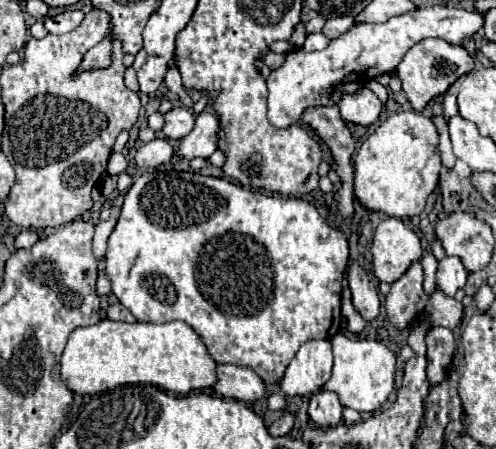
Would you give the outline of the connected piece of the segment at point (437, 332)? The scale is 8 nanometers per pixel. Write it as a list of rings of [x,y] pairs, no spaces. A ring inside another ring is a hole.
[[[432,327],[426,333],[426,357],[428,357],[428,381],[430,387],[438,385],[440,381],[444,381],[444,377],[448,375],[448,367],[452,363],[454,351],[456,351],[456,341],[450,329],[446,327]]]

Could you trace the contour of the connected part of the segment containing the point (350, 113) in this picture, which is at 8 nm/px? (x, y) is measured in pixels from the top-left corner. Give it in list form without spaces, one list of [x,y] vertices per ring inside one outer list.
[[[362,87],[354,95],[344,95],[338,107],[344,121],[366,125],[366,127],[376,123],[382,113],[382,101],[366,87]]]

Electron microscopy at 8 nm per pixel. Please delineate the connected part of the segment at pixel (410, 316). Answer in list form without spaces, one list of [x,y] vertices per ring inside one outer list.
[[[414,261],[412,267],[392,283],[390,293],[386,295],[386,311],[388,319],[396,327],[408,327],[426,307],[428,295],[422,289],[422,265],[420,261]]]

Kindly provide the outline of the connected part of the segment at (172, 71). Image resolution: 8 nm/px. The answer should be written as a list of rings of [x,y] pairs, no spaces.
[[[170,67],[170,69],[168,69],[168,73],[166,73],[166,77],[164,77],[164,83],[168,85],[168,89],[170,89],[172,93],[177,94],[180,97],[185,107],[192,108],[194,102],[188,92],[184,90],[180,71],[178,71],[176,67]]]

